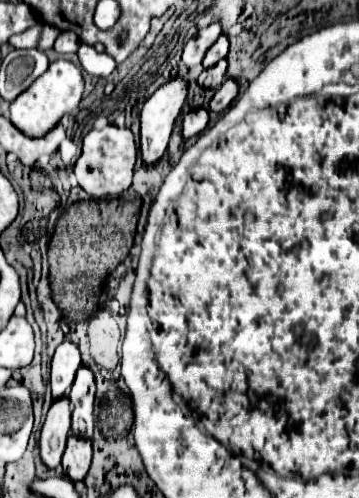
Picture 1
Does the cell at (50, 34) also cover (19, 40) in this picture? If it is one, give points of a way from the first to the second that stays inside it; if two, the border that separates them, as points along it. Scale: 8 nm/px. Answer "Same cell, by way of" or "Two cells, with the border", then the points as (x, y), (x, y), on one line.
Two cells, with the border (37, 48), (38, 40), (40, 40), (41, 33), (43, 32), (44, 23)

